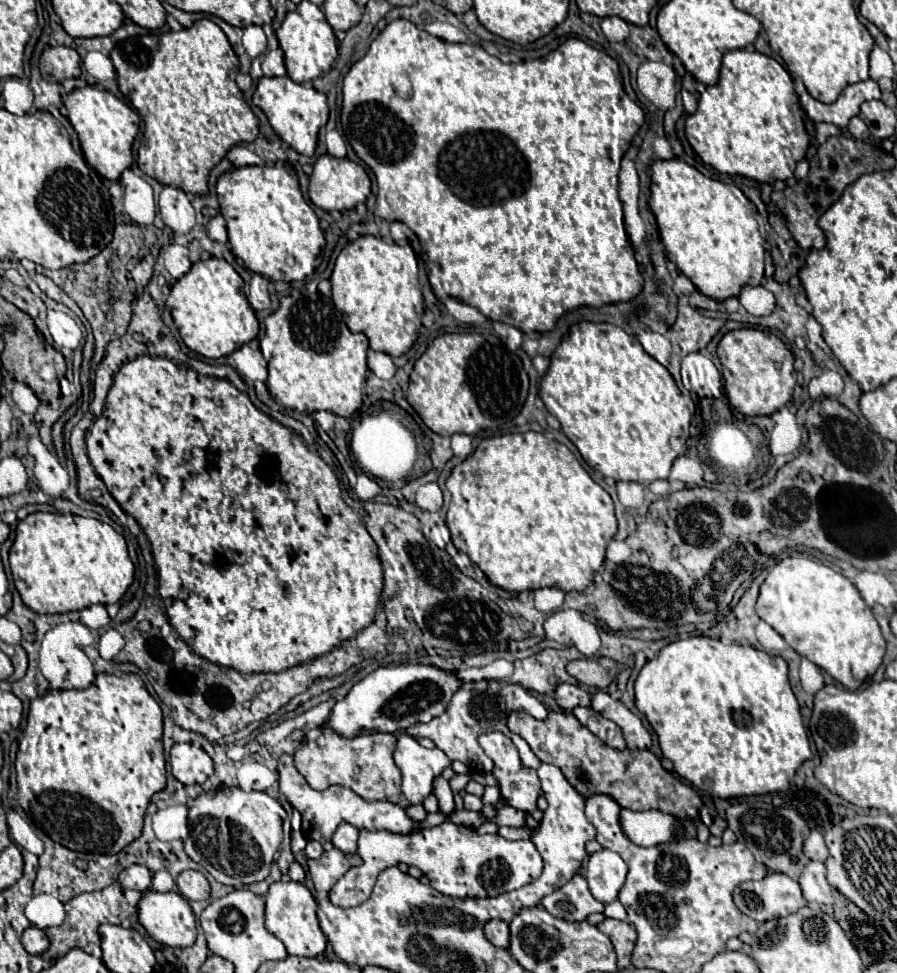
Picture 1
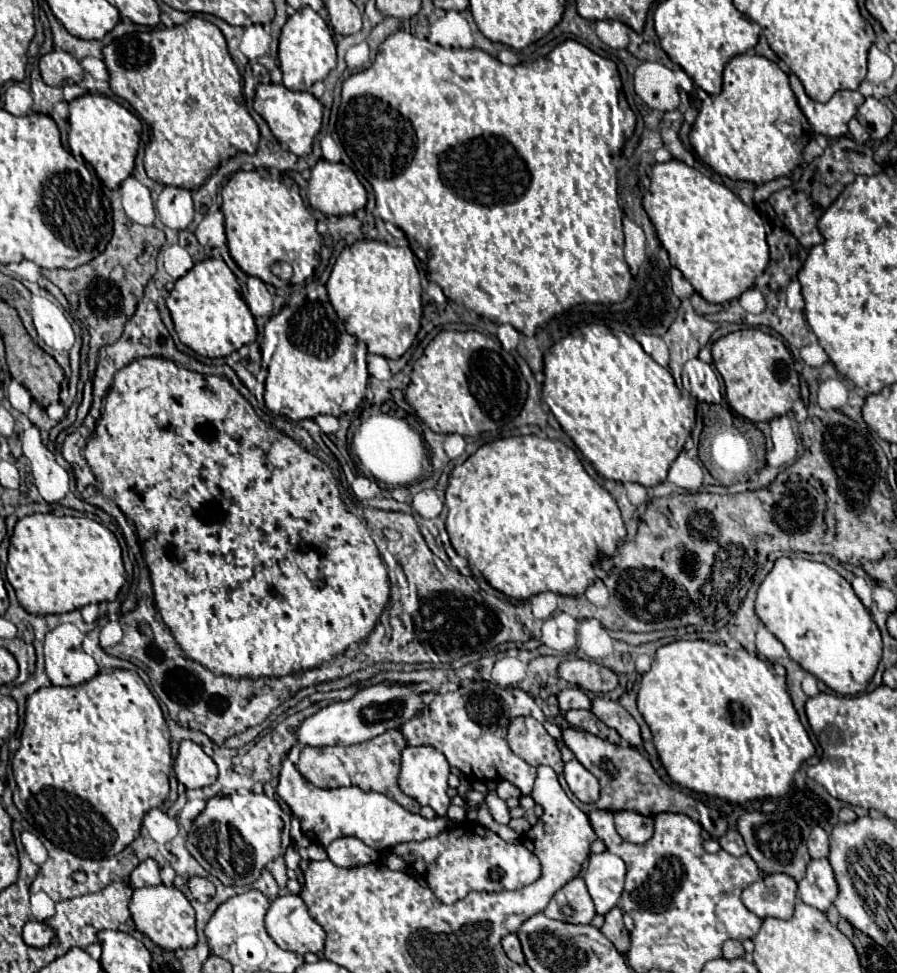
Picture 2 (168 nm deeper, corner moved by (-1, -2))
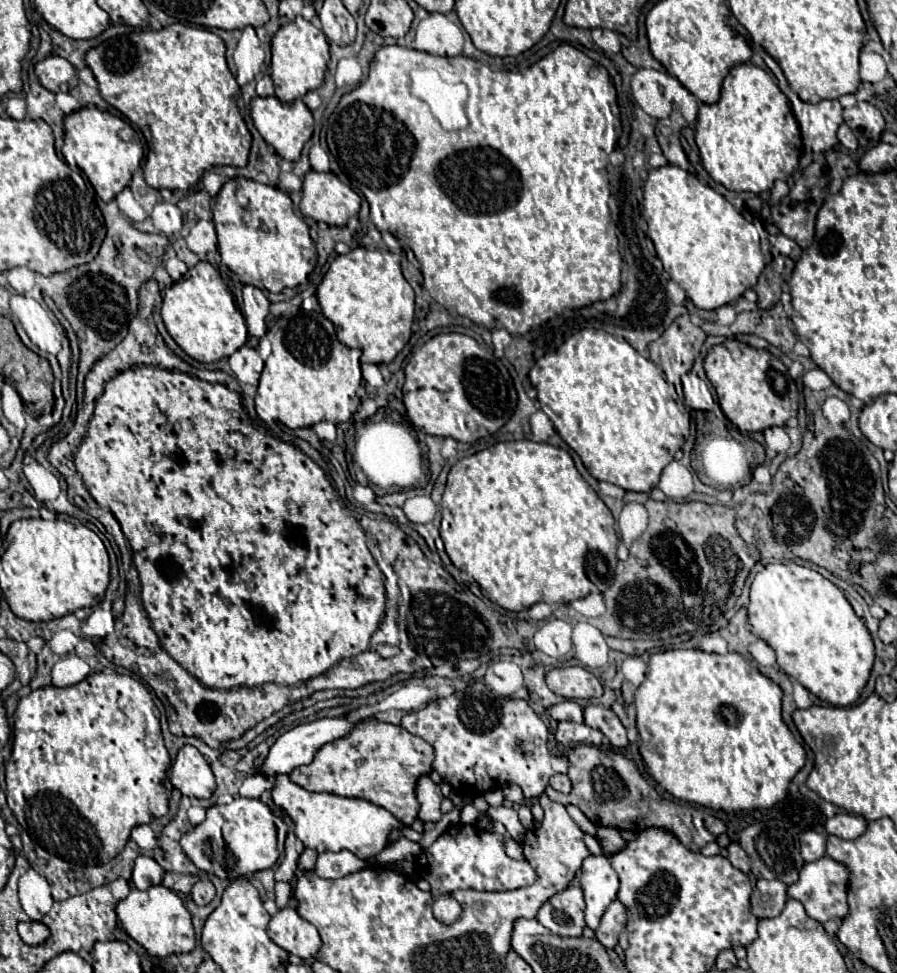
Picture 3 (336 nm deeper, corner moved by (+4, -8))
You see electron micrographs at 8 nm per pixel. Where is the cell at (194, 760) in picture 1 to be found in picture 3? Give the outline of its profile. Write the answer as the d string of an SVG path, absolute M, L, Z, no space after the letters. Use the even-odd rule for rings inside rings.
M185 744L171 766L171 784L189 798L211 798L215 790L215 778L199 754L199 750L191 744Z

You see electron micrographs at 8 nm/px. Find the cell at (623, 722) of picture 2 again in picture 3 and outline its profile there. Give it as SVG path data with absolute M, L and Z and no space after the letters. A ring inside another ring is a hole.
M595 704L587 706L585 708L585 724L601 730L615 748L625 748L629 744L625 726L621 724L621 720L617 718L617 714L611 708L595 706Z

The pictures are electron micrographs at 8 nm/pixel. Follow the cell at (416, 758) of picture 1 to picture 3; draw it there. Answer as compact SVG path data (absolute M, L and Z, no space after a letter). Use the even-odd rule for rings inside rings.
M423 774L419 780L417 780L417 788L415 788L415 794L417 794L417 800L421 804L421 810L419 810L419 818L423 822L437 822L441 818L441 800L443 800L443 794L441 794L441 788L429 778L429 774Z

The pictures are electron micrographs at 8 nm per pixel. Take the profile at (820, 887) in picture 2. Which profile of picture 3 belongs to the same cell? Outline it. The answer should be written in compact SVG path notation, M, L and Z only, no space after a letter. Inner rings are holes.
M823 856L815 862L809 862L799 872L799 880L787 888L787 894L795 900L799 900L805 906L805 912L809 918L817 922L827 922L831 918L845 918L847 916L847 900L845 900L845 888L847 888L847 872L843 864L837 864L833 858Z

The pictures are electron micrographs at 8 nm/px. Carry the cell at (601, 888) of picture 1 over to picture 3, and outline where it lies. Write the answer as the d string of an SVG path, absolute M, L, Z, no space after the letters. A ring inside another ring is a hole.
M589 856L581 868L581 890L585 894L585 922L591 930L597 928L607 906L617 898L619 878L607 856Z

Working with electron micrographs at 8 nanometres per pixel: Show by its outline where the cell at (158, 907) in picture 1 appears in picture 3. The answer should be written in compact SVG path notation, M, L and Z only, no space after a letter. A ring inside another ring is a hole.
M153 886L149 890L131 888L129 896L117 904L117 918L123 924L125 932L139 942L151 956L169 956L183 954L195 948L195 932L191 926L191 914L185 908L183 900L165 886Z

